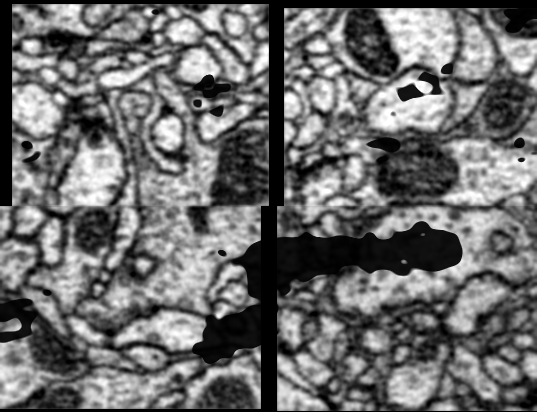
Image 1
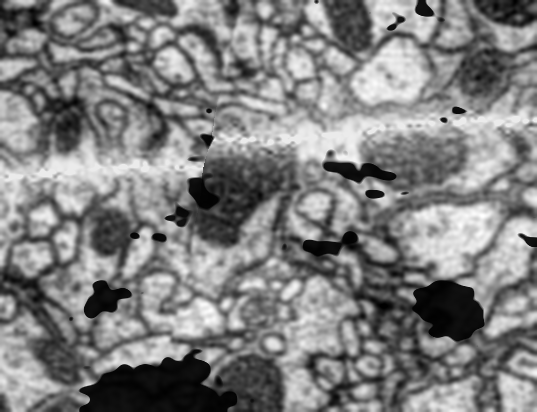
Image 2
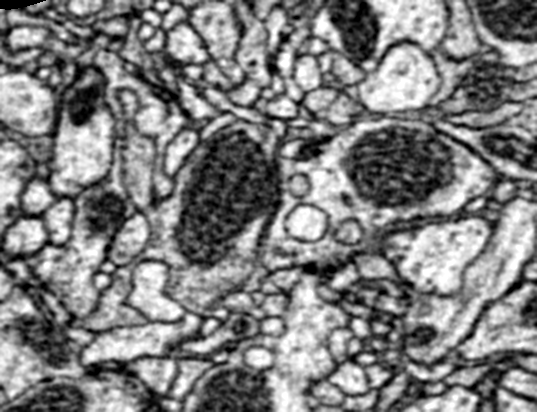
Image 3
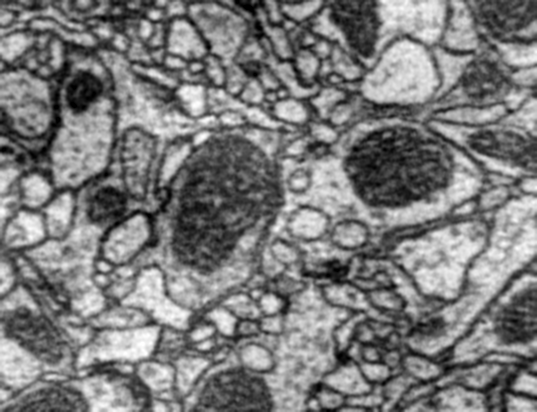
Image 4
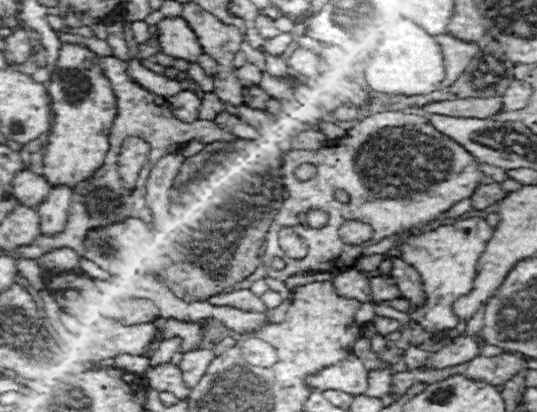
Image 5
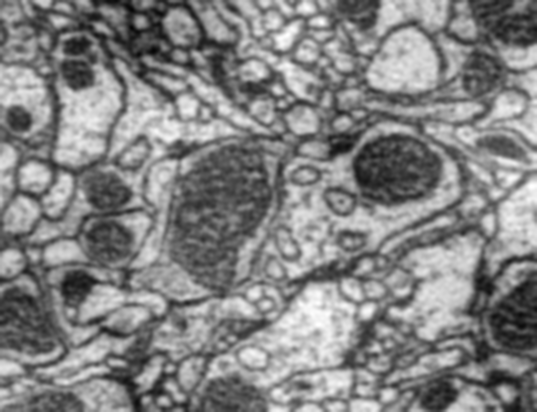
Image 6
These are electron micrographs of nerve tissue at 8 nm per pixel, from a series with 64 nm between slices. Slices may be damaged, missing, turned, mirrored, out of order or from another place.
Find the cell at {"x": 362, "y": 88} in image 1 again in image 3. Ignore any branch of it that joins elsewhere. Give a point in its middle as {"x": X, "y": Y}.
{"x": 348, "y": 74}

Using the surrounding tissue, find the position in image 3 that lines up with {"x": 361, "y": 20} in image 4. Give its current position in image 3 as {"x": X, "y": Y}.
{"x": 361, "y": 20}

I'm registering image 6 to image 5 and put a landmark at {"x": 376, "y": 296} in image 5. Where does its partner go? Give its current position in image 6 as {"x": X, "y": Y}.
{"x": 371, "y": 301}

